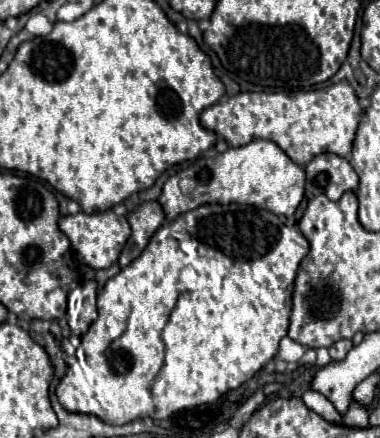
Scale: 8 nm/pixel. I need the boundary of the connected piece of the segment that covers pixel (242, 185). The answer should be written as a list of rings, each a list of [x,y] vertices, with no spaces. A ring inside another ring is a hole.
[[[251,141],[243,147],[231,147],[215,157],[199,157],[187,169],[169,177],[163,185],[159,203],[165,211],[165,221],[173,221],[177,215],[191,211],[203,203],[241,203],[267,209],[275,215],[291,217],[303,199],[305,171],[295,165],[279,145],[271,141]]]

